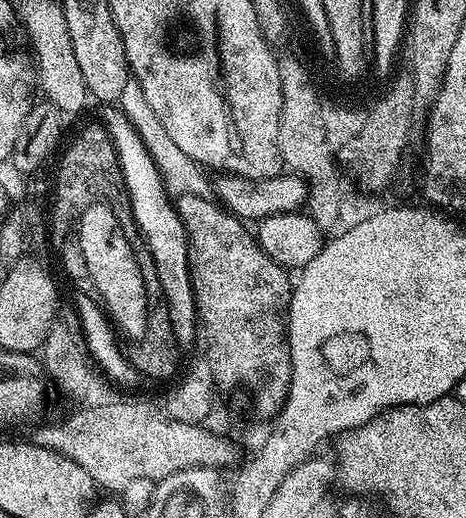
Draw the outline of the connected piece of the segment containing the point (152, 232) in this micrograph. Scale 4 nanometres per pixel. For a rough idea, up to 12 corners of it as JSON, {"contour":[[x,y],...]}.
{"contour":[[101,105],[179,347],[197,339],[186,233],[125,112]]}

